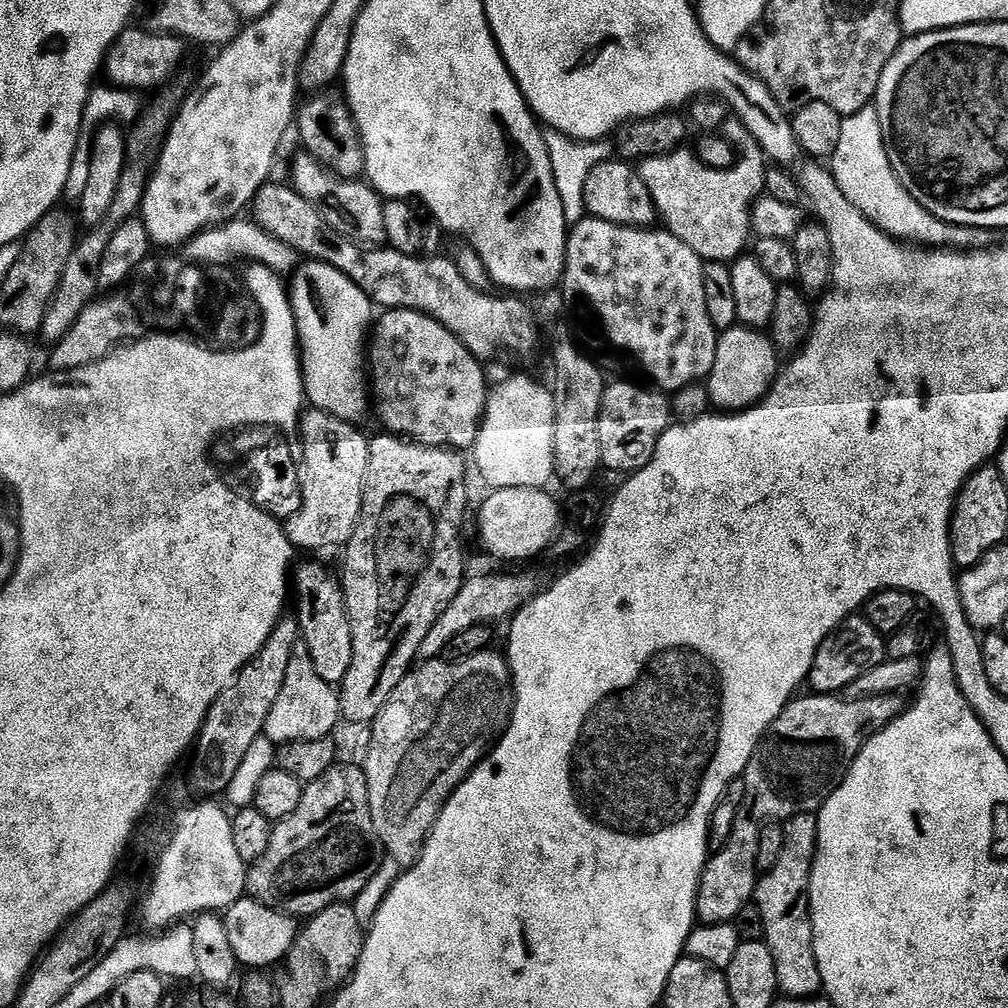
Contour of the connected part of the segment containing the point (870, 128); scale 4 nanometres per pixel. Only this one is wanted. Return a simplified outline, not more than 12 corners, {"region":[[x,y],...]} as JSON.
{"region":[[875,107],[842,119],[842,194],[909,246],[971,250],[995,231],[947,224],[898,182]]}

